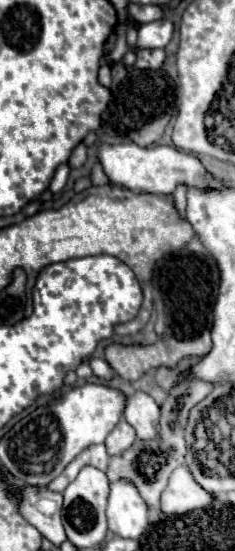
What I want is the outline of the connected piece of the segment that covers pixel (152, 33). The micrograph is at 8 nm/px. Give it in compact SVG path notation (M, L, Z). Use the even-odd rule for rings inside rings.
M168 18L150 22L150 24L140 24L137 30L138 48L164 48L172 40L172 22Z

